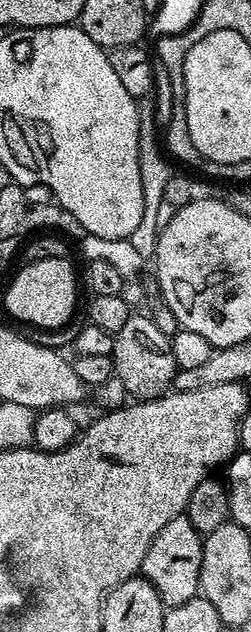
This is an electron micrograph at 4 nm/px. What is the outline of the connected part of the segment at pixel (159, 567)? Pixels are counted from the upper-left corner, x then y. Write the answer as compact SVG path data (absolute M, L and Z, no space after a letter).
M185 515L170 519L170 523L166 523L166 527L154 535L154 543L150 543L146 559L142 559L140 573L152 584L154 591L158 591L165 607L181 605L186 603L186 599L194 599L200 593L203 550L204 537Z

